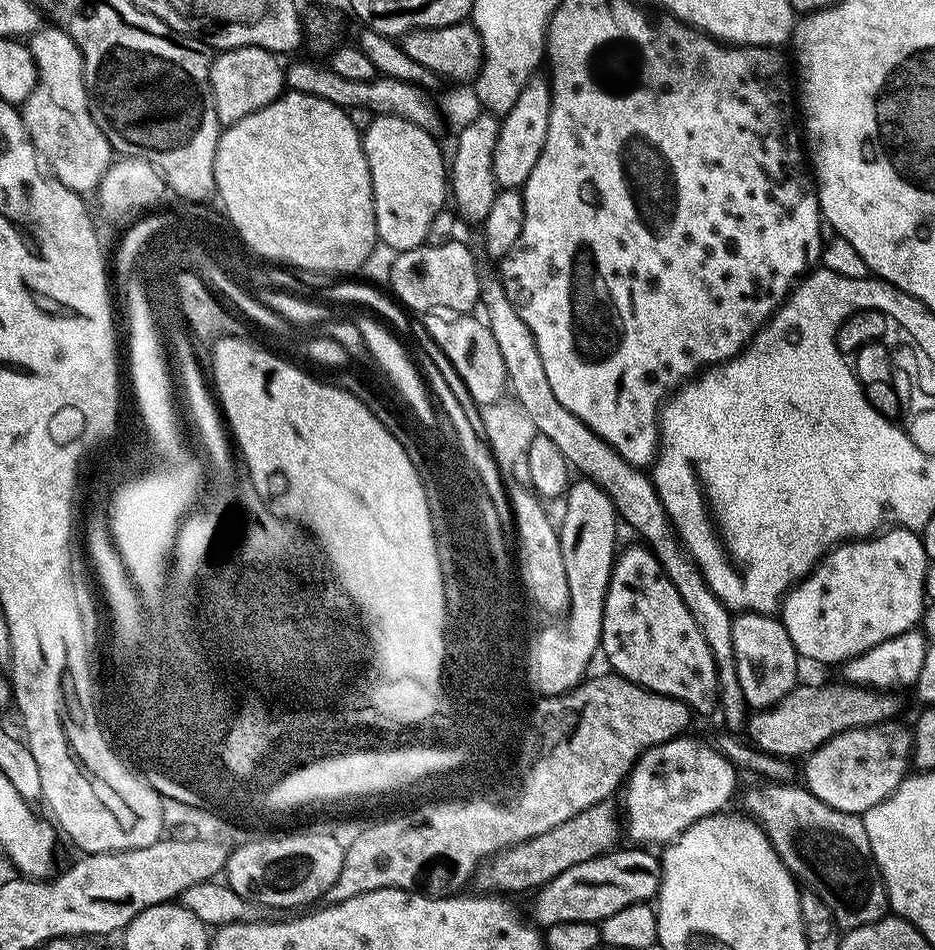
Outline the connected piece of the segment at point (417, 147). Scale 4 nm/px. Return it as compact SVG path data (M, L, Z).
M378 116L373 119L372 125L363 129L362 139L364 141L364 153L368 159L370 166L370 178L372 179L372 193L374 194L374 210L376 211L376 235L379 243L384 244L388 248L392 248L393 253L405 252L411 248L419 248L421 244L425 243L428 239L428 231L430 230L430 222L434 222L434 218L440 212L445 211L447 201L450 196L450 172L446 167L446 156L440 153L440 148L437 137L431 136L426 130L422 130L418 126L414 126L414 122L406 122L401 116Z

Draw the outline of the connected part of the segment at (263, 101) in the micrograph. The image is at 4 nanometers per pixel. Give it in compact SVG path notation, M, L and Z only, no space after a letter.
M229 48L221 51L212 61L210 70L210 86L212 87L212 97L214 98L214 110L218 114L221 125L227 126L270 106L279 96L283 96L286 91L284 83L285 65L279 64L277 53L268 52L265 48Z

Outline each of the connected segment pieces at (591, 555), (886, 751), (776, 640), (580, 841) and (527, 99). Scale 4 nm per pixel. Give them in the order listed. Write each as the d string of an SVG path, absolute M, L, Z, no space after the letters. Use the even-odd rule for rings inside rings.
M580 478L569 483L564 504L564 517L558 520L560 533L560 545L562 546L562 562L566 566L566 583L570 586L570 602L566 619L563 621L564 628L549 626L540 633L538 638L537 653L540 668L540 682L546 696L565 695L572 691L577 684L585 679L584 671L592 660L592 655L597 655L600 648L600 631L602 630L602 618L604 617L604 599L608 593L608 583L612 577L612 566L616 563L618 547L616 548L616 524L618 517L616 507L612 499L606 495L596 484L587 478Z
M885 722L872 724L869 728L846 730L834 738L830 738L821 748L816 748L803 761L804 780L809 792L813 792L826 806L834 806L834 810L863 814L871 807L878 806L888 796L892 795L904 778L909 775L912 764L912 733L907 727L896 724L900 722Z
M744 610L733 619L732 625L734 626L734 658L744 700L755 711L772 708L797 687L798 657L794 642L790 642L790 634L786 634L783 623L772 614Z
M612 802L595 804L582 814L562 822L562 826L554 826L554 830L546 830L546 834L538 834L526 842L513 844L483 861L474 873L475 891L480 894L512 894L508 892L531 893L533 890L539 890L555 876L562 874L562 870L570 870L570 866L578 866L578 862L586 862L603 852L613 851L621 843L620 836L622 840L622 816L617 805L615 808Z
M535 74L526 82L514 106L502 116L498 142L494 144L494 178L497 189L520 190L523 189L526 178L530 178L530 170L534 170L538 154L542 154L542 146L546 146L551 101L552 86L549 77Z

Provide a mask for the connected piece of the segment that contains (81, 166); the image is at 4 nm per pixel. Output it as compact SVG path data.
M55 26L37 28L27 45L38 70L34 90L22 105L28 136L50 172L52 167L51 175L62 186L81 194L95 193L113 164L114 153L106 134L98 130L98 122L90 114L82 54L74 38Z

